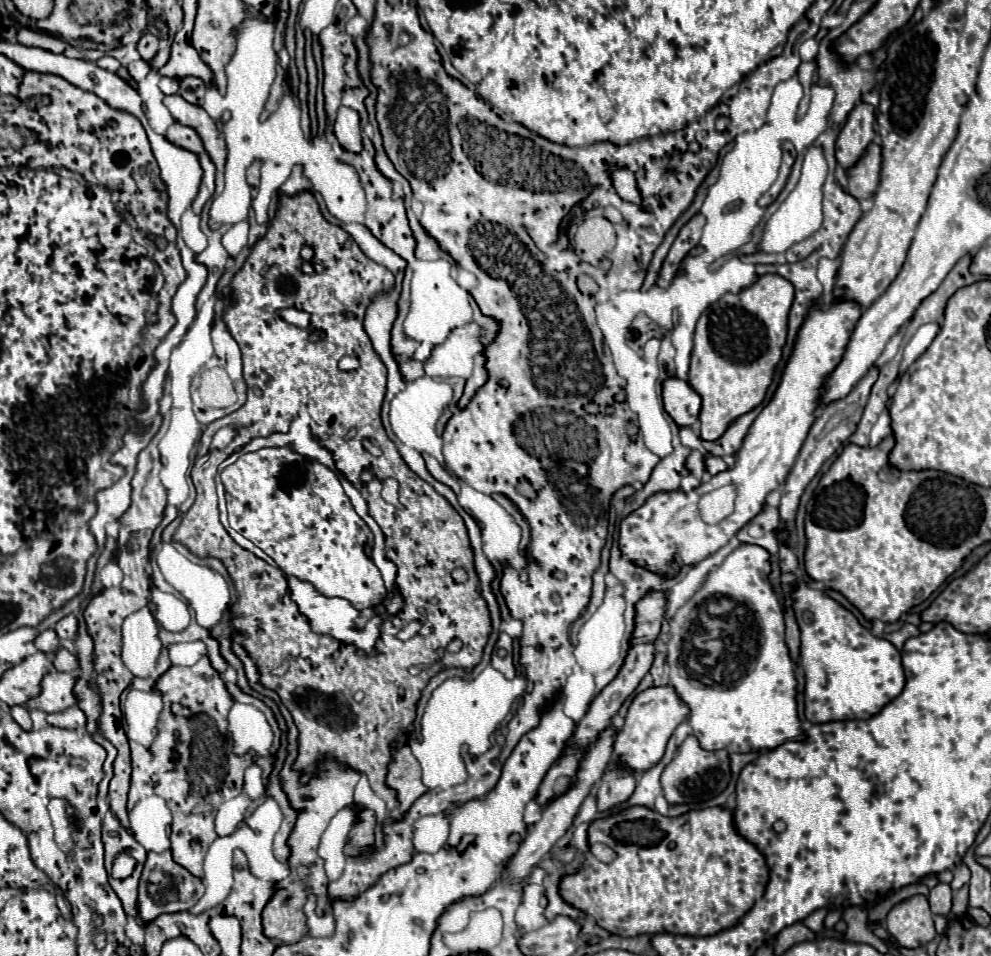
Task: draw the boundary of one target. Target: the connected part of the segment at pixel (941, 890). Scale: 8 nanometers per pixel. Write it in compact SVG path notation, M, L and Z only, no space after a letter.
M939 883L931 889L929 893L929 905L931 905L931 911L935 915L949 915L951 913L951 905L953 905L953 891L949 885L945 883Z

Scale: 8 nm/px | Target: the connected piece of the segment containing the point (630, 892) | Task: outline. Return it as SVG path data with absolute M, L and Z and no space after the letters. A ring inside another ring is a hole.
M629 807L623 813L593 821L589 825L589 843L609 845L617 853L615 861L601 863L591 853L587 853L585 869L561 879L559 893L567 903L595 917L599 927L621 937L637 937L643 933L647 935L675 933L675 935L693 935L693 937L715 935L735 925L753 907L755 901L759 903L761 901L759 897L763 895L765 885L769 881L769 869L765 865L763 855L757 851L757 847L745 843L745 839L741 839L741 835L733 831L733 815L723 807L691 811L689 815L681 815L675 819L663 817L647 807ZM621 821L653 821L655 827L665 835L657 845L649 845L649 847L619 841L613 837L611 829Z

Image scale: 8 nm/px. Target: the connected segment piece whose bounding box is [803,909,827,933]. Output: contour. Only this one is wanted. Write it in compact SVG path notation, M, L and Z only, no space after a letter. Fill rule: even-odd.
M821 909L821 911L813 911L813 915L809 915L809 919L805 919L803 923L805 926L809 927L811 931L821 931L823 929L823 919L827 915L827 909Z

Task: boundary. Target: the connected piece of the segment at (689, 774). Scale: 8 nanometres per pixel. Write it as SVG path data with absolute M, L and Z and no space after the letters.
M689 735L683 745L677 749L677 755L669 767L665 767L665 775L661 775L663 793L669 805L689 805L703 803L719 795L731 779L729 773L729 755L727 751L705 751L699 747L697 739Z

